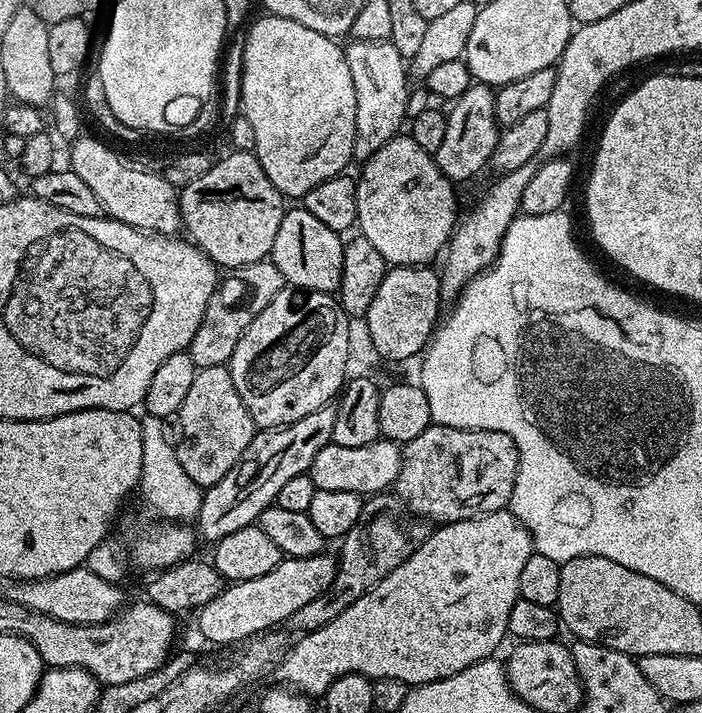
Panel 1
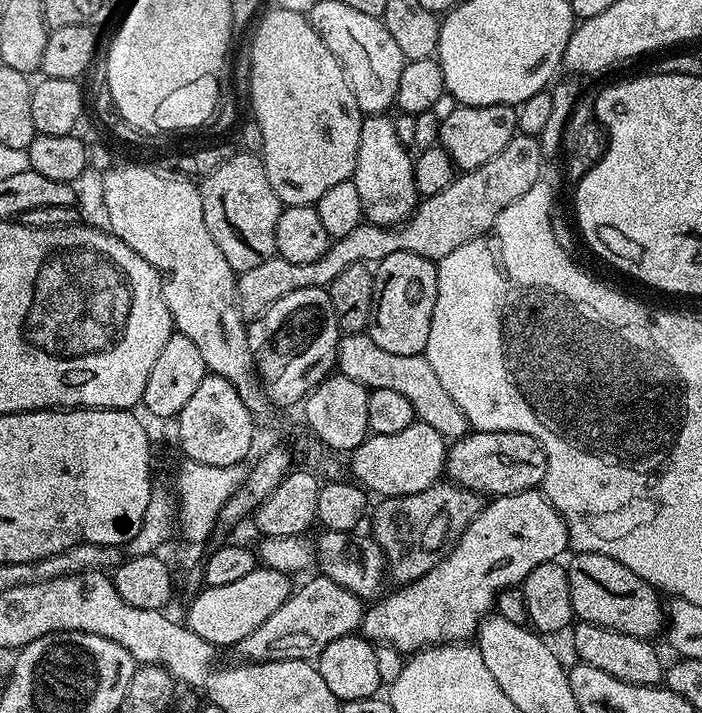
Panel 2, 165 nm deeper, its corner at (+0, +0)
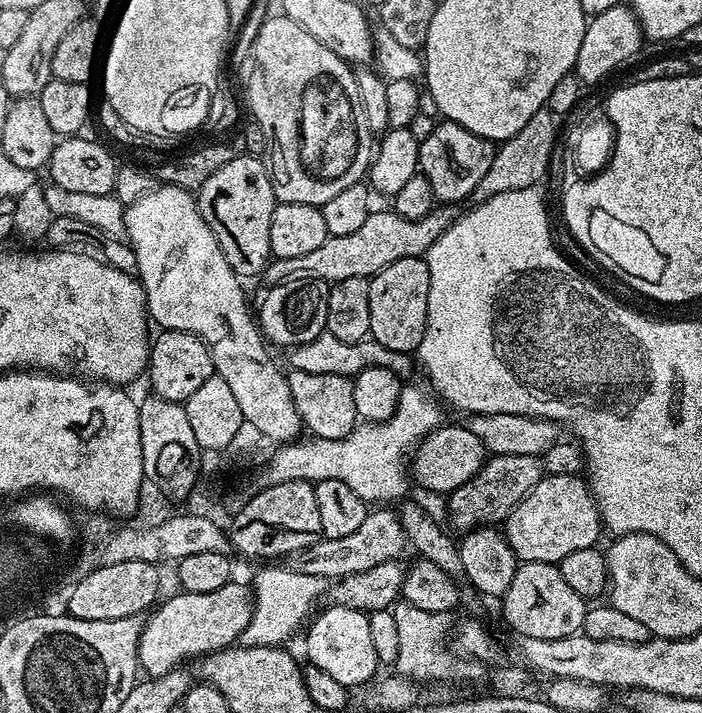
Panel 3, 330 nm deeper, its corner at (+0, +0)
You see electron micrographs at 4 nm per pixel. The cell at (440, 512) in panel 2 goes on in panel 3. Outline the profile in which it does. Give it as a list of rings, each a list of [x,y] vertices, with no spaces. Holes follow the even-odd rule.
[[[526,454],[489,455],[484,465],[470,478],[470,482],[462,482],[458,490],[454,490],[447,497],[448,516],[460,534],[472,531],[473,528],[496,526],[507,520],[517,506],[534,490],[540,481],[542,464],[535,456]]]

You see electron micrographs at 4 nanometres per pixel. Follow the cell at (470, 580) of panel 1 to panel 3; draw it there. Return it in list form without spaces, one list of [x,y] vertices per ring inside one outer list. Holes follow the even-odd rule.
[[[541,475],[540,481],[522,498],[522,502],[503,521],[502,531],[508,545],[514,550],[517,561],[546,562],[559,565],[566,554],[574,550],[597,547],[602,525],[596,499],[587,483],[579,475]]]

